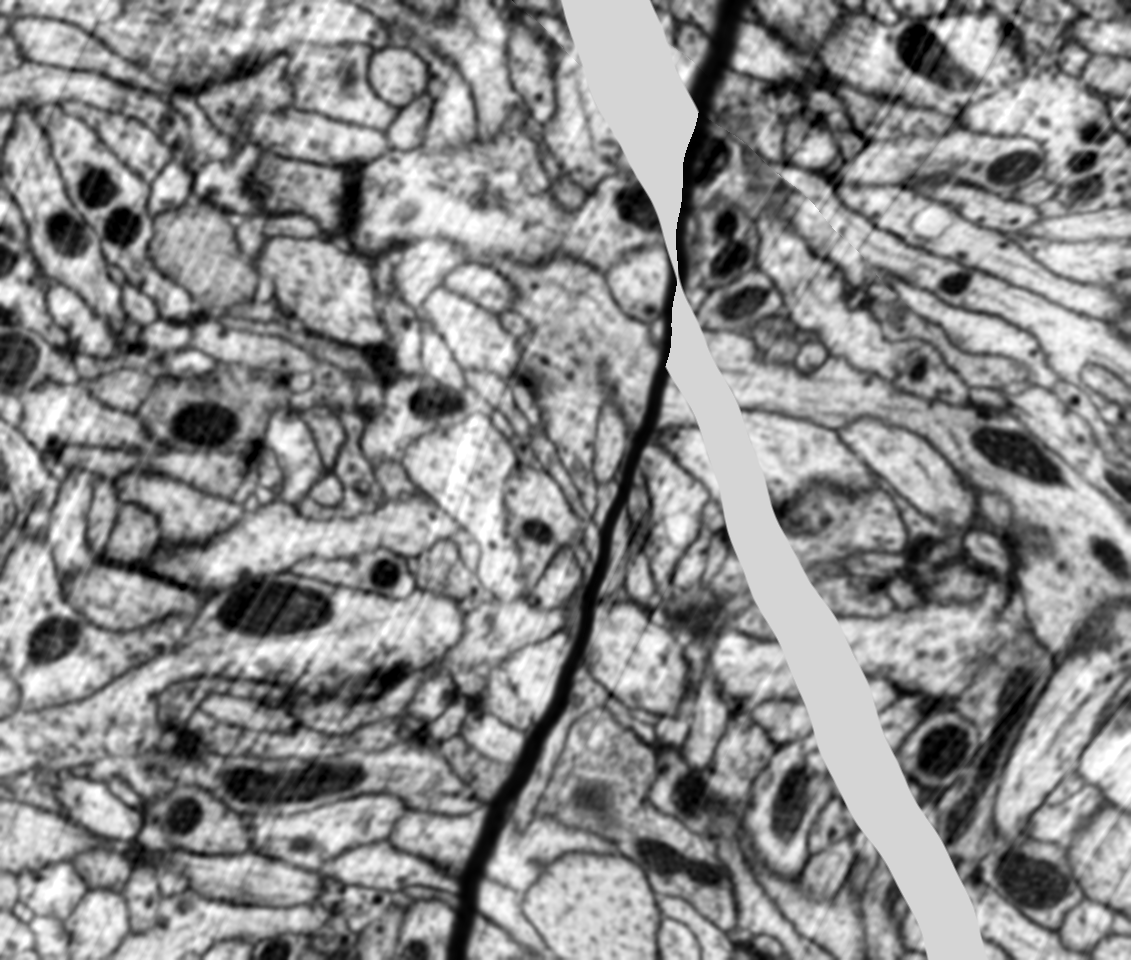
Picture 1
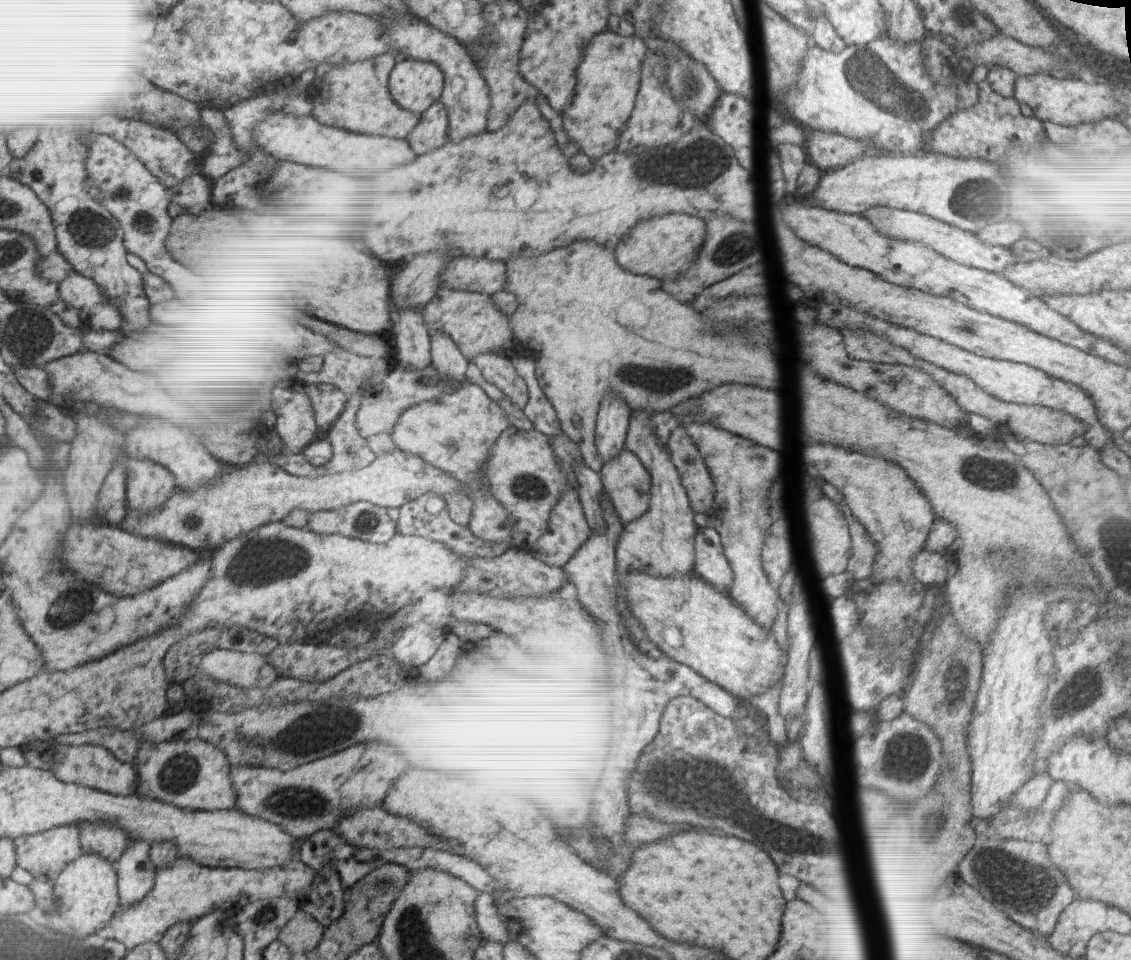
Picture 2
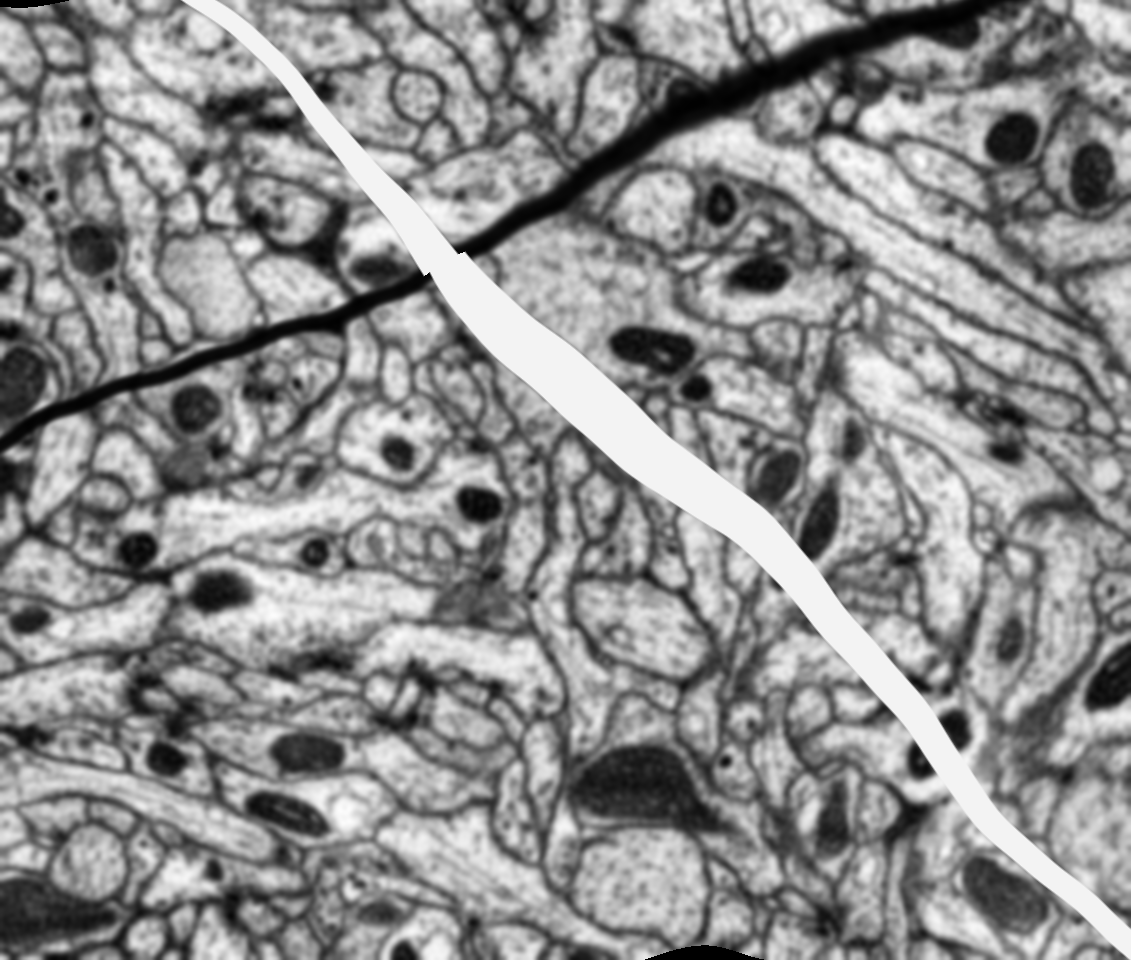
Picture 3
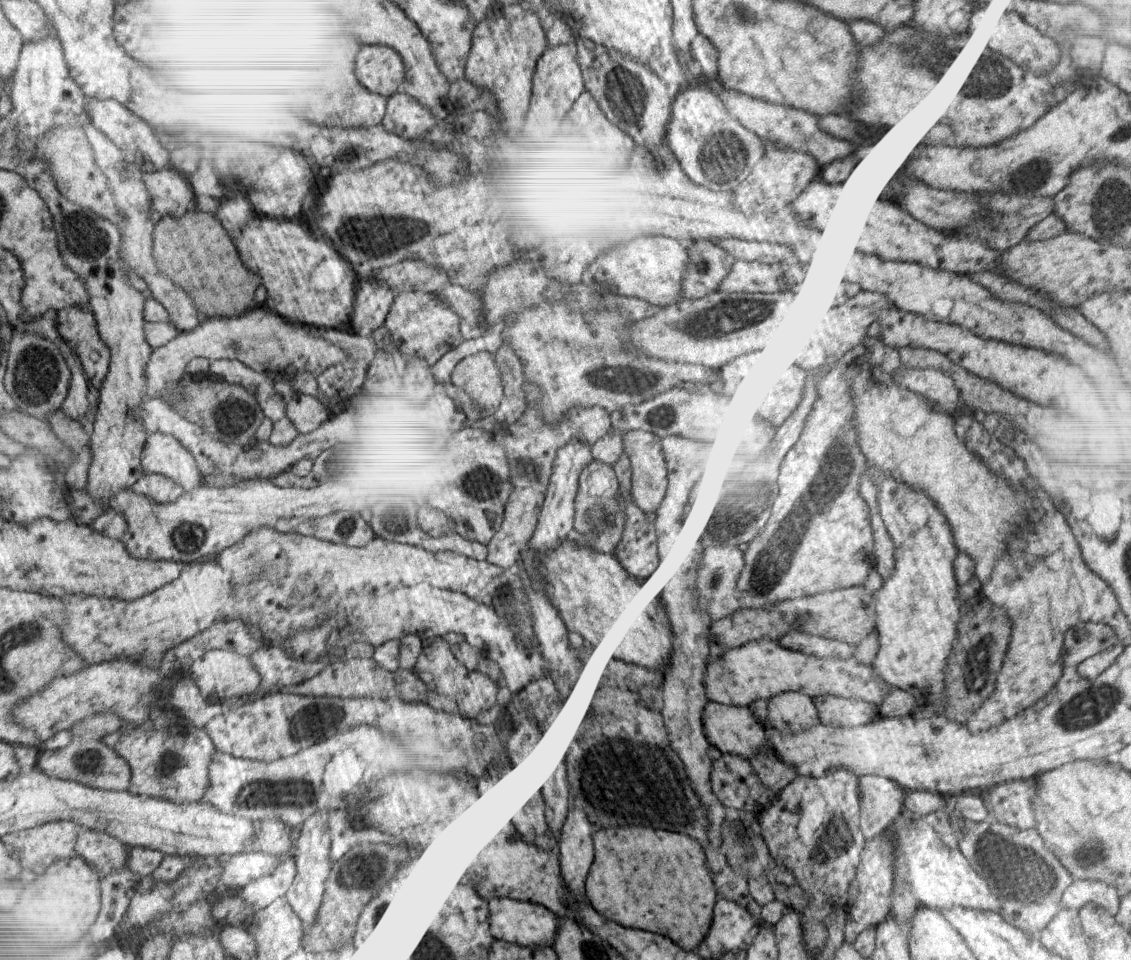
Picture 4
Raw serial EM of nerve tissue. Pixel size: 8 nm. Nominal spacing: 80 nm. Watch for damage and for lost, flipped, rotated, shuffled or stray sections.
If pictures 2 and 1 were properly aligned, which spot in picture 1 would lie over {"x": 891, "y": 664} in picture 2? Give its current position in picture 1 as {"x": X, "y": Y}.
{"x": 953, "y": 656}

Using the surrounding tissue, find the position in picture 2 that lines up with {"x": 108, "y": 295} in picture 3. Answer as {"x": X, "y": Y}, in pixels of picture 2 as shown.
{"x": 112, "y": 267}

